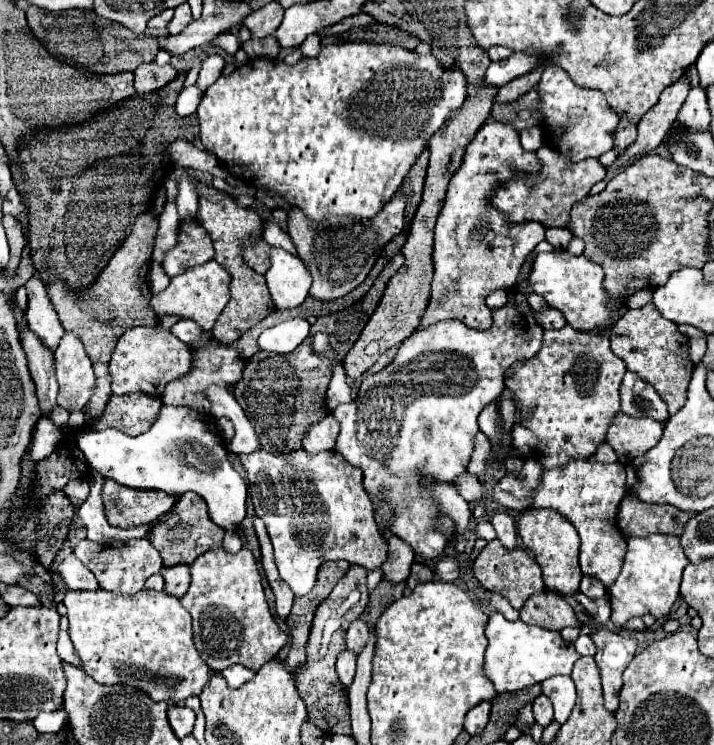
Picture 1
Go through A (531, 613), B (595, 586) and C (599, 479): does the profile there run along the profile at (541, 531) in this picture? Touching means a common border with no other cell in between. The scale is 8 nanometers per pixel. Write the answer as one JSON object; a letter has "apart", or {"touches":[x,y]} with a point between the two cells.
{"A":{"touches":[555,592]},"B":{"touches":[579,582]},"C":{"touches":[571,525]}}

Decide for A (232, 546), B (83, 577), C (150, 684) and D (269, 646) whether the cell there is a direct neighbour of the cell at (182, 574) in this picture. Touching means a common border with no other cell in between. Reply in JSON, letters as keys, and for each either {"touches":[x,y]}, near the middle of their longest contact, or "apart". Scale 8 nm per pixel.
{"A":"apart","B":"apart","C":{"touches":[171,594]},"D":{"touches":[189,582]}}

